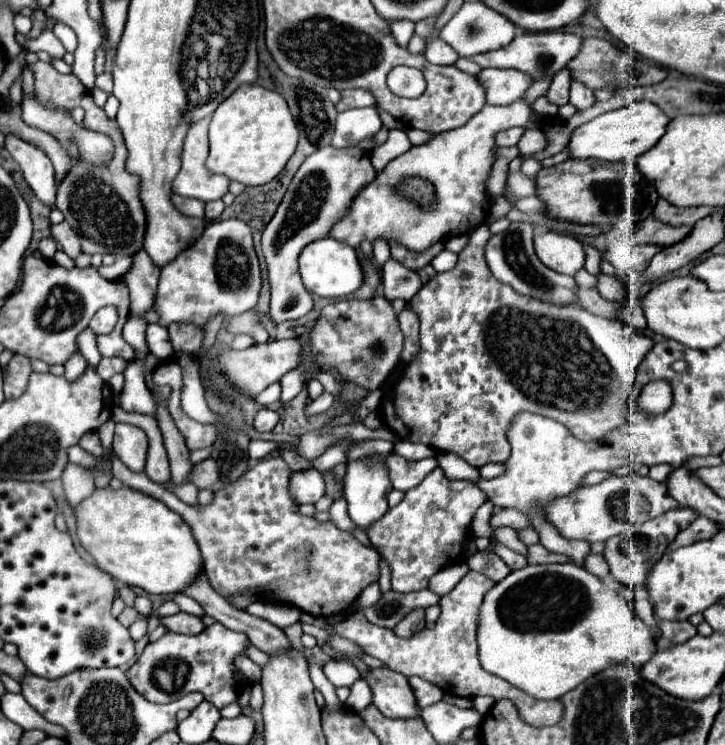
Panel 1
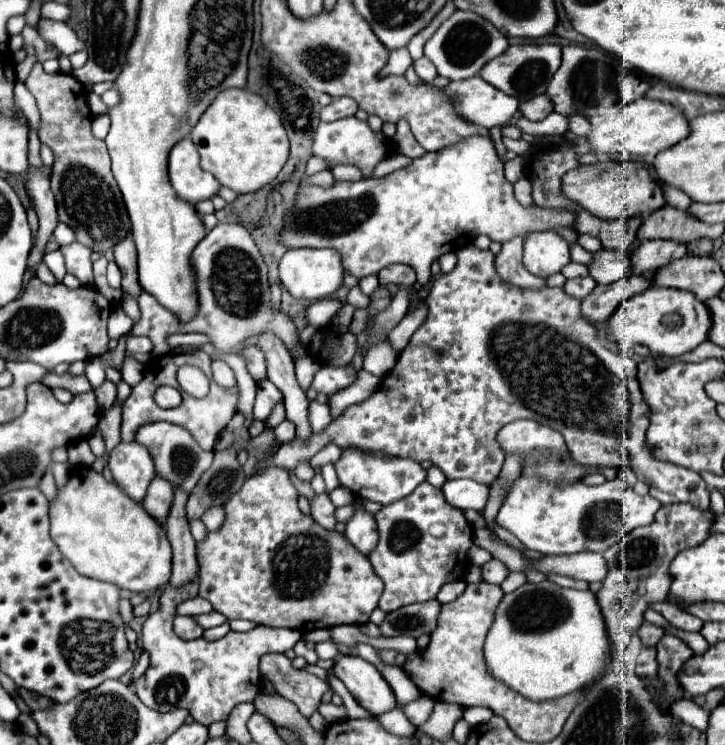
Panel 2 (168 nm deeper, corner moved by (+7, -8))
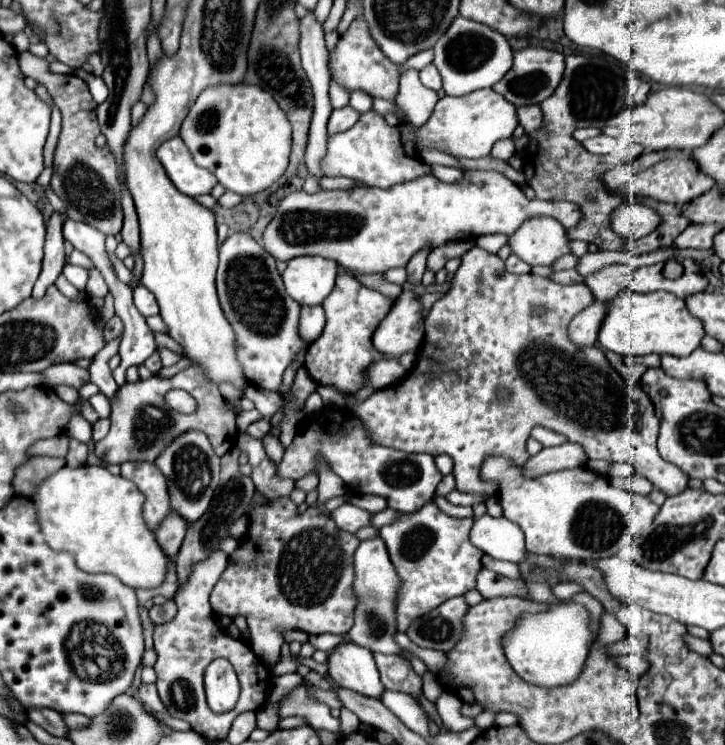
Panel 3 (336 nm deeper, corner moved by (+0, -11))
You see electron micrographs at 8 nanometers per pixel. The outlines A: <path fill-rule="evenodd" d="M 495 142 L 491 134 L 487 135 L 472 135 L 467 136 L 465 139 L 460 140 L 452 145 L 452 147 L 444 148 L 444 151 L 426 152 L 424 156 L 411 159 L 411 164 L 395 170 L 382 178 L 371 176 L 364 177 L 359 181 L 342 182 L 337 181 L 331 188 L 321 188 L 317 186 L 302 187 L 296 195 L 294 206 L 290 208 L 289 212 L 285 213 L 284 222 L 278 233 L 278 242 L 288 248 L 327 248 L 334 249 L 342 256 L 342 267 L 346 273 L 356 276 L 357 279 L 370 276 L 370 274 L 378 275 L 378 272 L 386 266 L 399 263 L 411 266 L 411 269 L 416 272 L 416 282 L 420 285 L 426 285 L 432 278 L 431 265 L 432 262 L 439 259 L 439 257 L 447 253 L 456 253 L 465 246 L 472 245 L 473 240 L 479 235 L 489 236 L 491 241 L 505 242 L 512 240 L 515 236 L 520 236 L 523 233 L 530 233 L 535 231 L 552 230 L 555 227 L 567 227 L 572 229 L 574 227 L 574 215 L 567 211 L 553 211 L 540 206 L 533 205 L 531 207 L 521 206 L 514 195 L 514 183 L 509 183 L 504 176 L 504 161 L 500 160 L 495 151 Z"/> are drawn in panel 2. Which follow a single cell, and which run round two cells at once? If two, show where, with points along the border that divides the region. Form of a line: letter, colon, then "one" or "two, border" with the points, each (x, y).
A: one

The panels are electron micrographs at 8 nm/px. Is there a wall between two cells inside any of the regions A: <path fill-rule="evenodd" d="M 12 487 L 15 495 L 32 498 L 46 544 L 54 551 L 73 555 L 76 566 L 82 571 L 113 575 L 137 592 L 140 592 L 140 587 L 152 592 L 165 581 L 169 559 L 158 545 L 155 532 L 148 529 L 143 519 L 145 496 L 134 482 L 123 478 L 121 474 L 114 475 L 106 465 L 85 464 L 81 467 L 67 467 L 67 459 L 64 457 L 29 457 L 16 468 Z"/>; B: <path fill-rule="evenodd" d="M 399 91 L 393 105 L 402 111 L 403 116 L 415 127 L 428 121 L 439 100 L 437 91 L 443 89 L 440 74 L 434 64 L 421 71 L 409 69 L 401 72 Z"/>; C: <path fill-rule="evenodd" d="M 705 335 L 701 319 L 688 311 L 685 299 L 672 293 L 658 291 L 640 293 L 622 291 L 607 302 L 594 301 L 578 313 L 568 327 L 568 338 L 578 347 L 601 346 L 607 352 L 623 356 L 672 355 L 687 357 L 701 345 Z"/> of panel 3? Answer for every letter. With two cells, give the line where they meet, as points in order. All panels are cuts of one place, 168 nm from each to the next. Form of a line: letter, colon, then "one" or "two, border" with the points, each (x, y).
A: two, border (66, 466), (62, 466), (54, 473), (48, 475), (37, 486), (32, 497)
B: two, border (419, 71), (419, 80), (429, 89), (436, 92)
C: two, border (605, 302), (604, 314), (597, 331), (596, 342), (598, 344)

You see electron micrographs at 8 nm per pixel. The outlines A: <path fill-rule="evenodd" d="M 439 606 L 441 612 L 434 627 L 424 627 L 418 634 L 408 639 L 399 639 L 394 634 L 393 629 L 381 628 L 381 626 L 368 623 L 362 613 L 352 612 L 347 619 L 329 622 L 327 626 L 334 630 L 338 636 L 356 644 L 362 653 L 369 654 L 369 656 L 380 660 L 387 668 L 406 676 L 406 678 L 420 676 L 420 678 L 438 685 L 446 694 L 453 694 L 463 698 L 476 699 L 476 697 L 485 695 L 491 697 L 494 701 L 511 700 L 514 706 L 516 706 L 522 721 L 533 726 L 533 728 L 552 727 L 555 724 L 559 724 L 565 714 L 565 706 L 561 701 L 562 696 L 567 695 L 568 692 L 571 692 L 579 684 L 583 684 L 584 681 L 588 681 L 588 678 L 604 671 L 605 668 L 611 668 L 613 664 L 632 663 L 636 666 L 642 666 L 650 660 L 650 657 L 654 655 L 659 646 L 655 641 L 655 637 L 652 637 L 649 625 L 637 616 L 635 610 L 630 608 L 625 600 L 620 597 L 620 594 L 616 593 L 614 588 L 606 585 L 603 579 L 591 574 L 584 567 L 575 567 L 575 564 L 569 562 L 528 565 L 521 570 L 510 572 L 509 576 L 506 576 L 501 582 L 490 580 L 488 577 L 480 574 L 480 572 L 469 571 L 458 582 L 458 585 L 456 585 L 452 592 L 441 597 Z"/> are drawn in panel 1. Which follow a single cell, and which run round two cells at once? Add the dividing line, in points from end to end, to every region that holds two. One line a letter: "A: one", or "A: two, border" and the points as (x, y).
A: two, border (497, 582), (479, 605), (476, 623), (479, 663), (490, 673), (533, 697), (560, 699)

